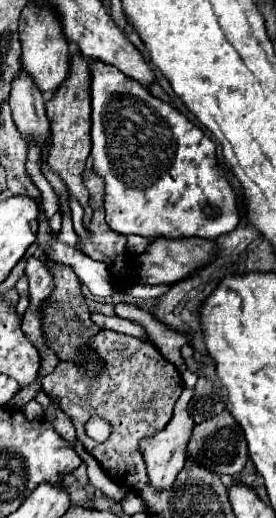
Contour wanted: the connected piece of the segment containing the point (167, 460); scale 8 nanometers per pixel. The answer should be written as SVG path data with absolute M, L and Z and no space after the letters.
M183 389L179 401L175 403L175 413L173 413L173 419L157 433L157 437L151 437L151 439L143 439L141 445L139 445L139 451L143 453L143 459L145 465L147 465L147 475L149 475L149 483L159 489L159 491L165 491L173 485L177 473L183 469L185 465L185 459L187 459L187 441L191 437L191 429L193 429L193 421L187 413L187 405L193 397L193 389Z

